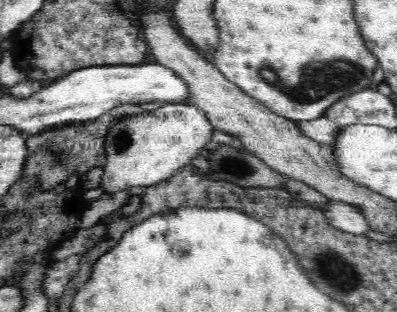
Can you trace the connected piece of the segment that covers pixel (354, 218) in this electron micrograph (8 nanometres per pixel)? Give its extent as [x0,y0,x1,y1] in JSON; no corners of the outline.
[324,201,371,235]

